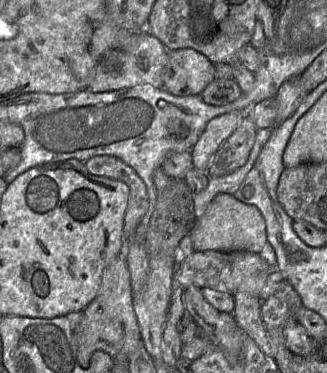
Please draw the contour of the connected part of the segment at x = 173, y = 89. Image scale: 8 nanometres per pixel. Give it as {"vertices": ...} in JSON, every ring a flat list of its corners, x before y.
{"vertices":[[192,48,168,52,163,88,169,93,177,96,198,95,214,79,215,65,202,53]]}

